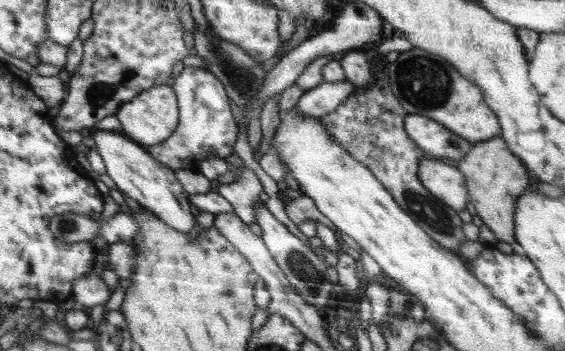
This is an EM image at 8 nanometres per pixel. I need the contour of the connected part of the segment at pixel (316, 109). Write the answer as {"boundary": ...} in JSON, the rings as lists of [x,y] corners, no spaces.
{"boundary":[[[347,79],[343,82],[321,82],[321,85],[303,92],[294,108],[305,117],[321,118],[333,112],[344,99],[355,91],[358,91],[358,87]]]}

